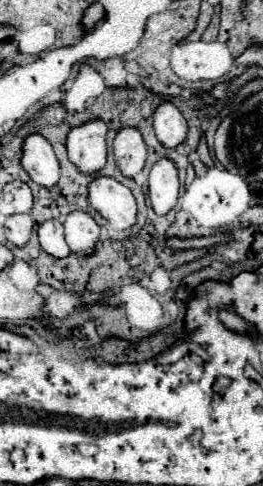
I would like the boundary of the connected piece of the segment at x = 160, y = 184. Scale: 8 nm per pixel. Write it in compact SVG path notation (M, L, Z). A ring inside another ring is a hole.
M162 158L150 170L148 196L150 206L158 216L164 216L174 208L178 200L178 170L170 160Z

